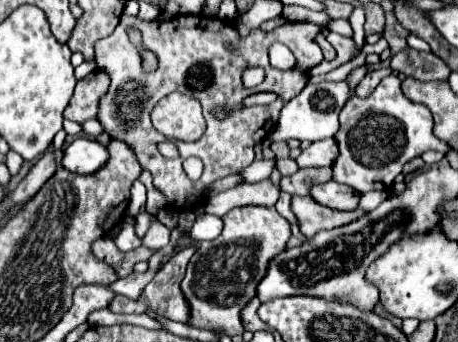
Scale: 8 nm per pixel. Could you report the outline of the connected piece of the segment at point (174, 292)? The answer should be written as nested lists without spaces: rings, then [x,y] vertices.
[[[195,245],[179,251],[171,261],[167,261],[167,263],[157,271],[157,275],[155,275],[151,283],[143,289],[143,293],[141,293],[139,299],[127,299],[125,295],[117,295],[117,297],[113,299],[113,303],[109,305],[109,309],[111,309],[113,313],[145,313],[147,309],[151,309],[151,311],[155,311],[159,317],[167,317],[167,319],[171,319],[171,321],[187,323],[189,317],[191,317],[191,307],[189,307],[189,303],[187,303],[187,299],[185,299],[185,295],[183,295],[183,291],[181,291],[181,281],[183,281],[183,277],[185,277],[185,267],[187,267],[187,263],[189,263],[189,259],[193,257],[195,251],[197,251]]]

